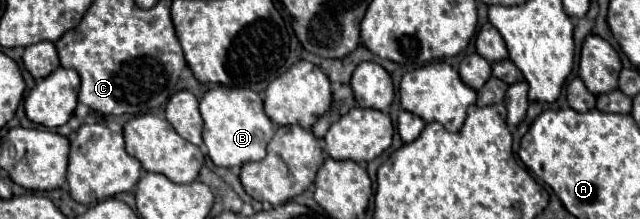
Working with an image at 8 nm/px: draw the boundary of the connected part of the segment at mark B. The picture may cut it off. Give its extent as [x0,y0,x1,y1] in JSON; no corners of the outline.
[200,86,274,168]

